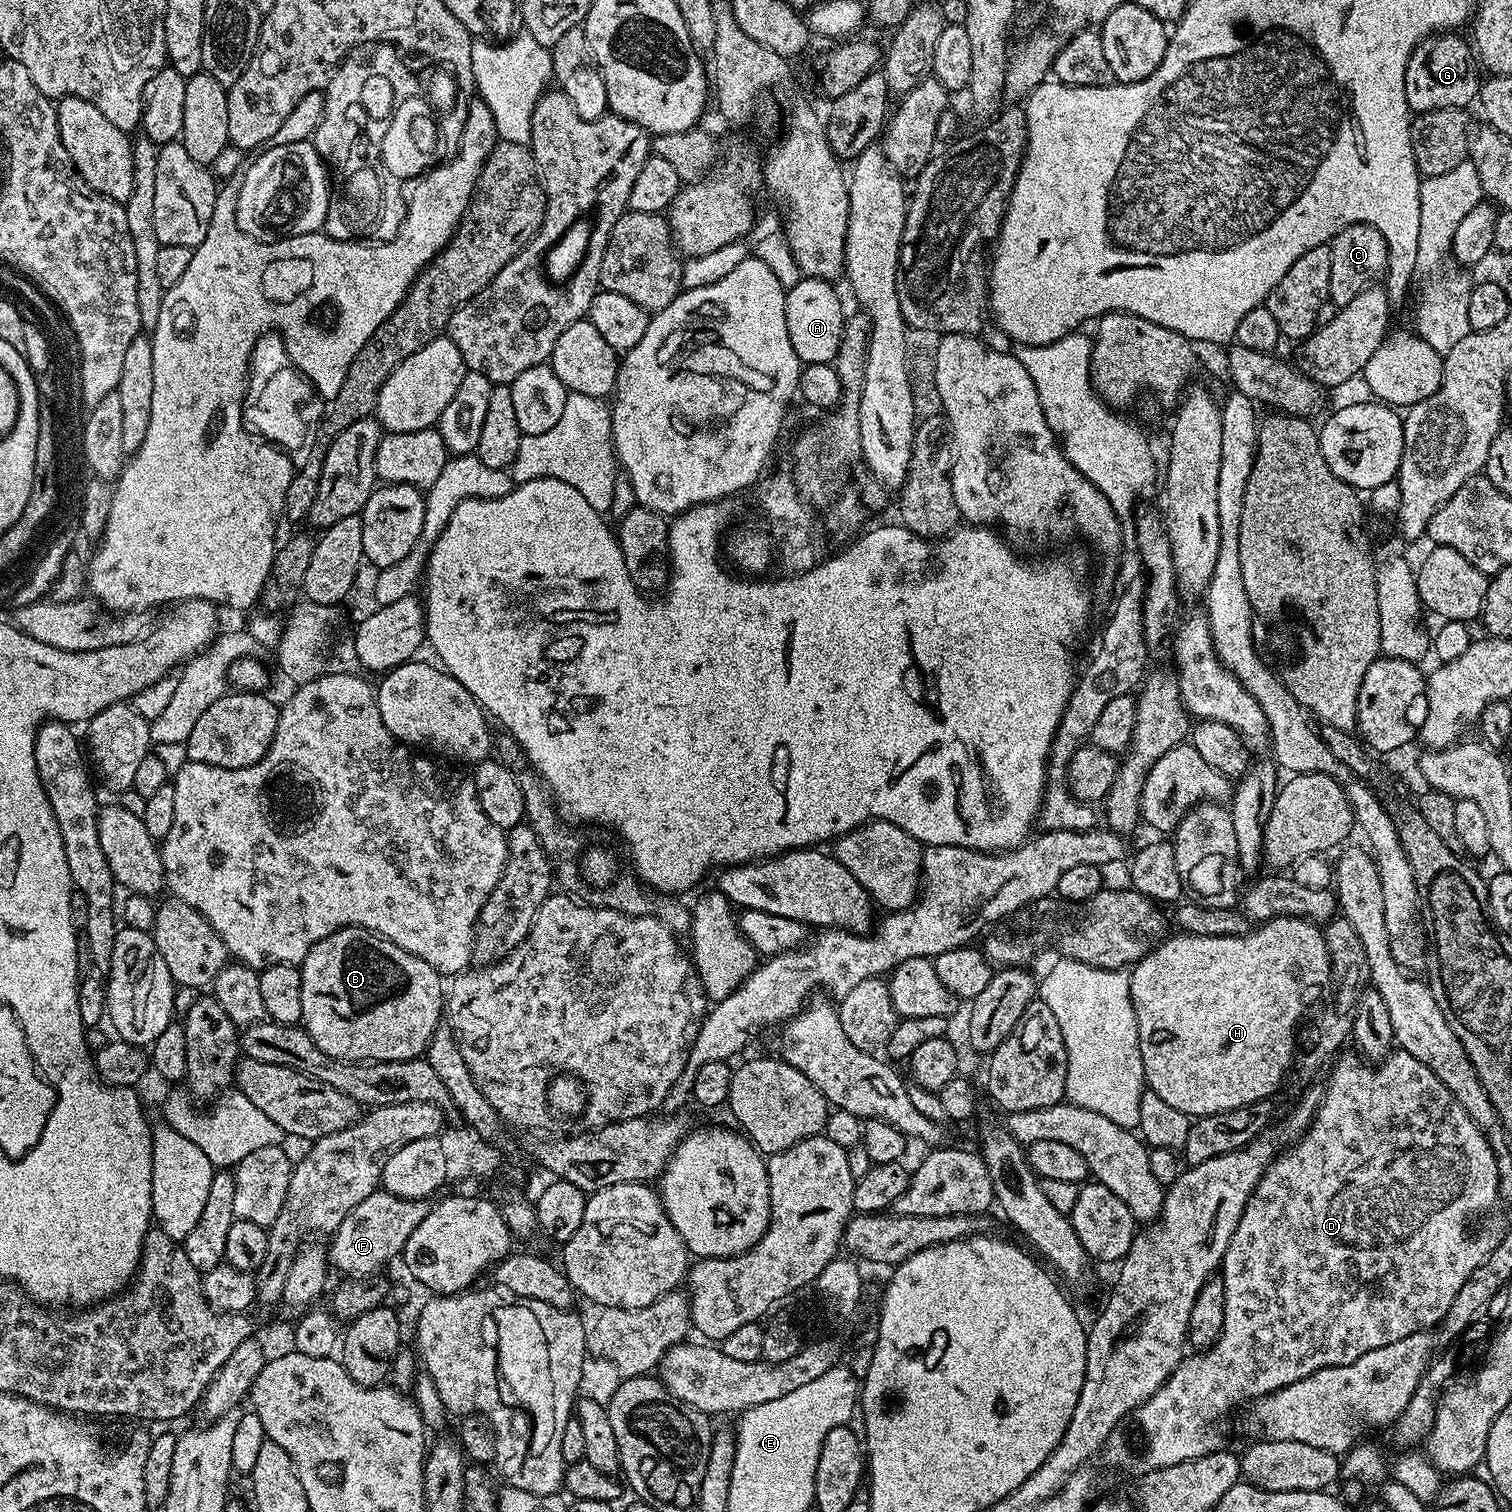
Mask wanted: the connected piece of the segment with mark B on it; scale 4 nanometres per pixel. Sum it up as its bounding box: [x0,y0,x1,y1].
[298,927,446,1062]

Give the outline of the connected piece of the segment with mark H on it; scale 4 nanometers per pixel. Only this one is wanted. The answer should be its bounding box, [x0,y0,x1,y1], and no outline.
[1130,916,1331,1118]

